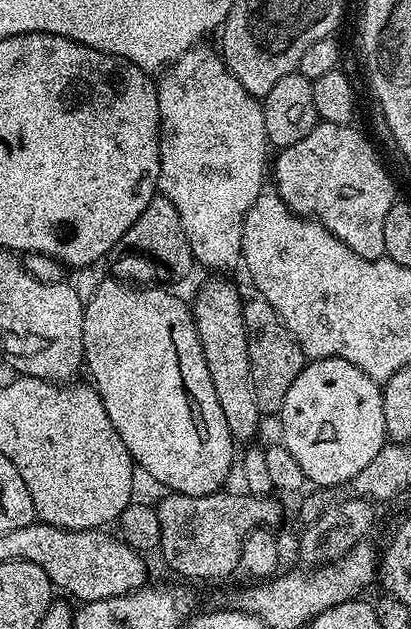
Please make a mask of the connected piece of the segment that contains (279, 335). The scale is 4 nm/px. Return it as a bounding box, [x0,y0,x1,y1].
[243,299,307,415]

